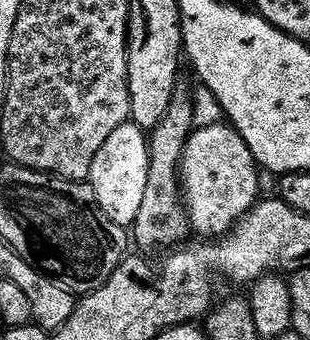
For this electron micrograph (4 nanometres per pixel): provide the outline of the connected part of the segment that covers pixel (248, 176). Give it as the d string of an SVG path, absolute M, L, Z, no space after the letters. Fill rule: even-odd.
M228 123L203 125L194 128L189 134L185 150L181 156L179 180L183 194L183 204L189 219L192 232L202 233L205 239L220 239L236 225L248 209L253 208L259 200L262 174L259 172L256 159L251 155L247 143L237 134L237 130Z

